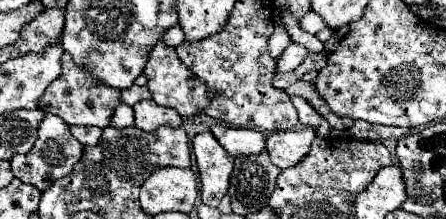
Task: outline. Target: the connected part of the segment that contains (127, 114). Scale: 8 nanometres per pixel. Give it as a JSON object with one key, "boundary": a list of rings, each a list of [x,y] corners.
{"boundary":[[[119,103],[119,105],[115,107],[115,115],[113,115],[111,125],[117,127],[117,129],[123,129],[123,127],[127,127],[127,125],[133,125],[133,109],[127,107],[125,103]]]}

